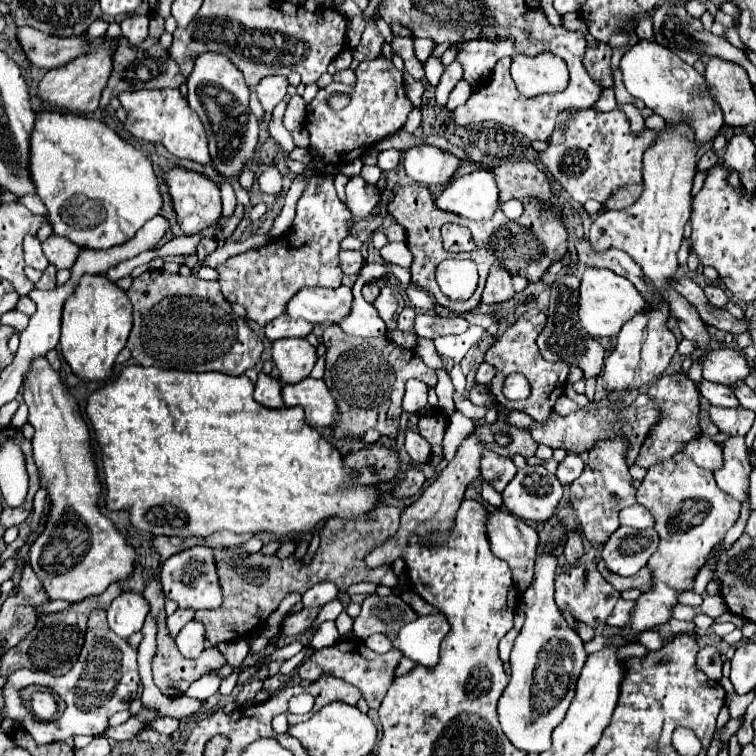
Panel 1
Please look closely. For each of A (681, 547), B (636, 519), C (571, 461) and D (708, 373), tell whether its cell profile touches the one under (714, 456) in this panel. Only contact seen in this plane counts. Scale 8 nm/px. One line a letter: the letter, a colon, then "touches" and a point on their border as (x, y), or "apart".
A: touches (695, 463)
B: apart
C: apart
D: apart

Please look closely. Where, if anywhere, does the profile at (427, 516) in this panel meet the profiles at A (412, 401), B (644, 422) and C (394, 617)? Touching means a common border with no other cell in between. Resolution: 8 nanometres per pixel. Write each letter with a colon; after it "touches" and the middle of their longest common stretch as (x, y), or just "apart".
A: apart
B: touches (521, 427)
C: apart

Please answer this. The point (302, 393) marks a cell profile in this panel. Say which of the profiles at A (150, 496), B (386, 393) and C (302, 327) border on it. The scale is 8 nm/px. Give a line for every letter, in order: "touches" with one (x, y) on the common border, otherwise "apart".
A: touches (303, 415)
B: touches (331, 394)
C: apart

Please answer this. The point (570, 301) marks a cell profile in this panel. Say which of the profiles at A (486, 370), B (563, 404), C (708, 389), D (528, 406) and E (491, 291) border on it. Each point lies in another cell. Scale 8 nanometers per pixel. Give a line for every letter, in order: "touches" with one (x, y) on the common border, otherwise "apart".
A: apart
B: apart
C: apart
D: touches (539, 349)
E: apart

